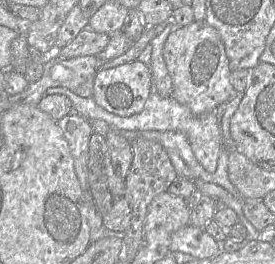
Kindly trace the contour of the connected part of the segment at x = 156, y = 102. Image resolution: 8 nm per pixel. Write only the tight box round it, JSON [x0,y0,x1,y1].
[45,75,227,173]

